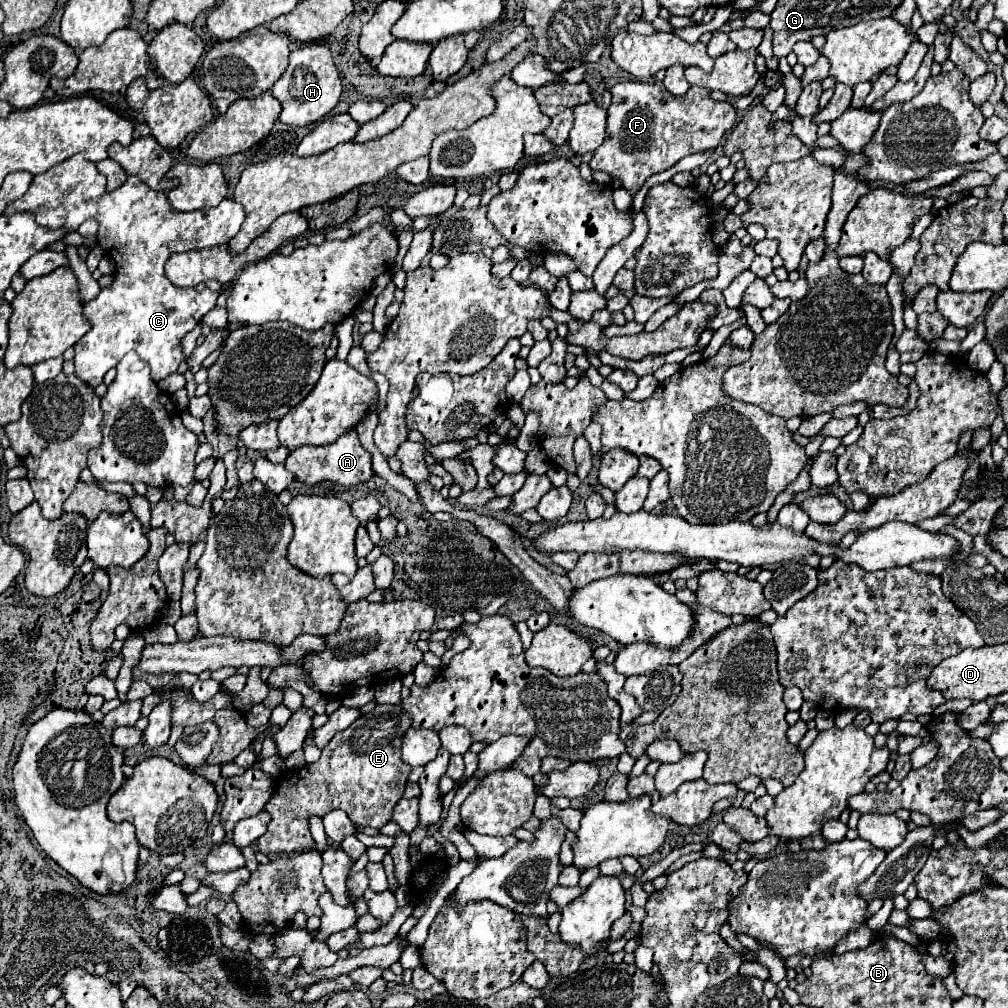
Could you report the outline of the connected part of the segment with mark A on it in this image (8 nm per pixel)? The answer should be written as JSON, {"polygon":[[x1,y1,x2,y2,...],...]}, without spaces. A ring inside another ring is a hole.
{"polygon":[[356,431,344,433,344,437,338,437,332,445,320,445,320,447,304,445,300,449,294,449,294,451,290,451,284,465,290,473,294,473,294,477,298,481,302,481,306,485,316,485,320,481,336,481,344,487,352,487,352,485,368,481,374,475,372,457,360,445,360,439,358,439]]}

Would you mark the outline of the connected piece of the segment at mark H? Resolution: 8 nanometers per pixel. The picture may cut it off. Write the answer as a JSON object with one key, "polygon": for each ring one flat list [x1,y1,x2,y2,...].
{"polygon":[[314,43,294,49,290,53,290,65,272,87,272,95,282,105,280,121,286,125,300,125,300,127,316,123,322,117,326,117,338,105,340,93,342,93,342,81,334,67,330,49,324,43]]}

